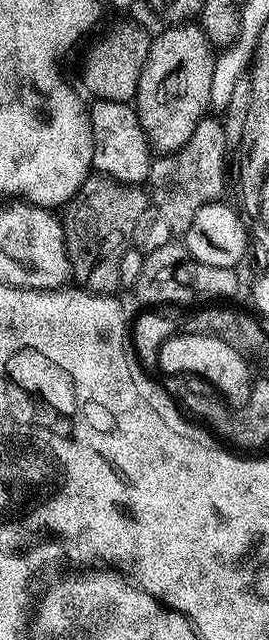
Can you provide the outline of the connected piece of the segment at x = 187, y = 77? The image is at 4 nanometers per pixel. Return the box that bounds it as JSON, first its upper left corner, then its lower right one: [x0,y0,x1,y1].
[135,20,216,155]

